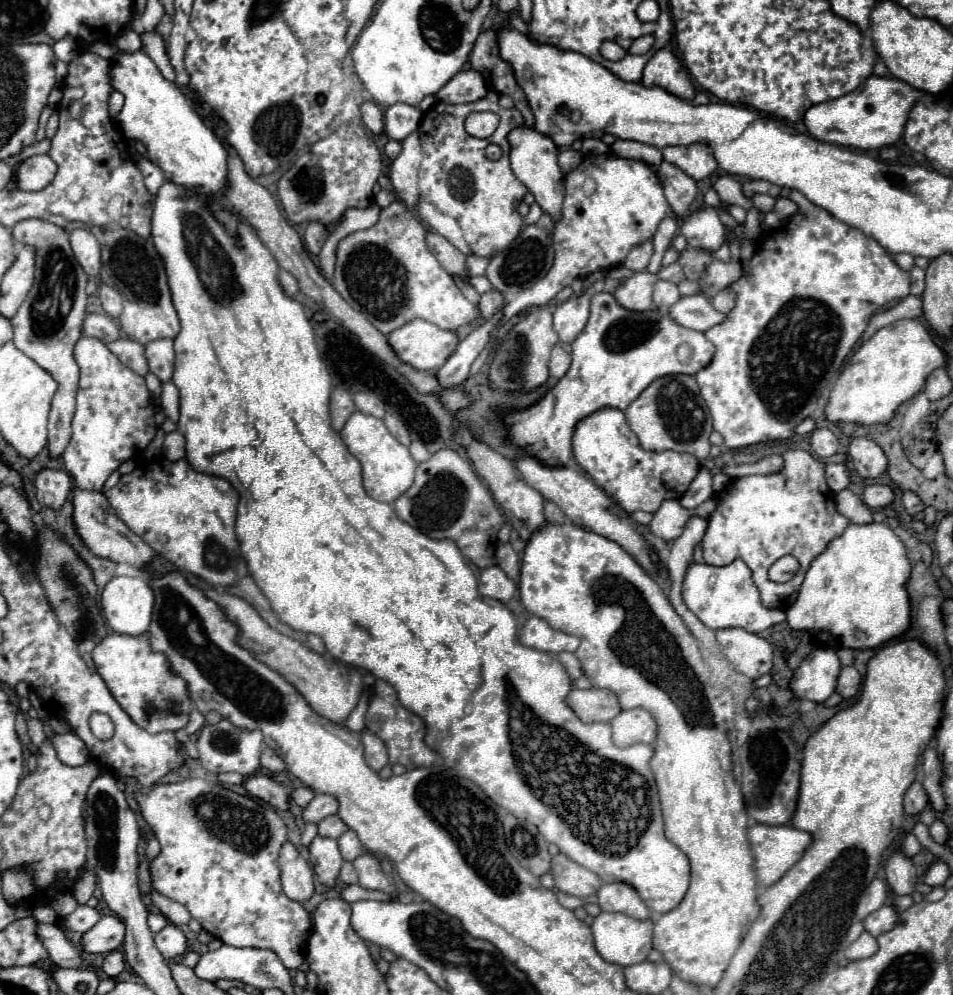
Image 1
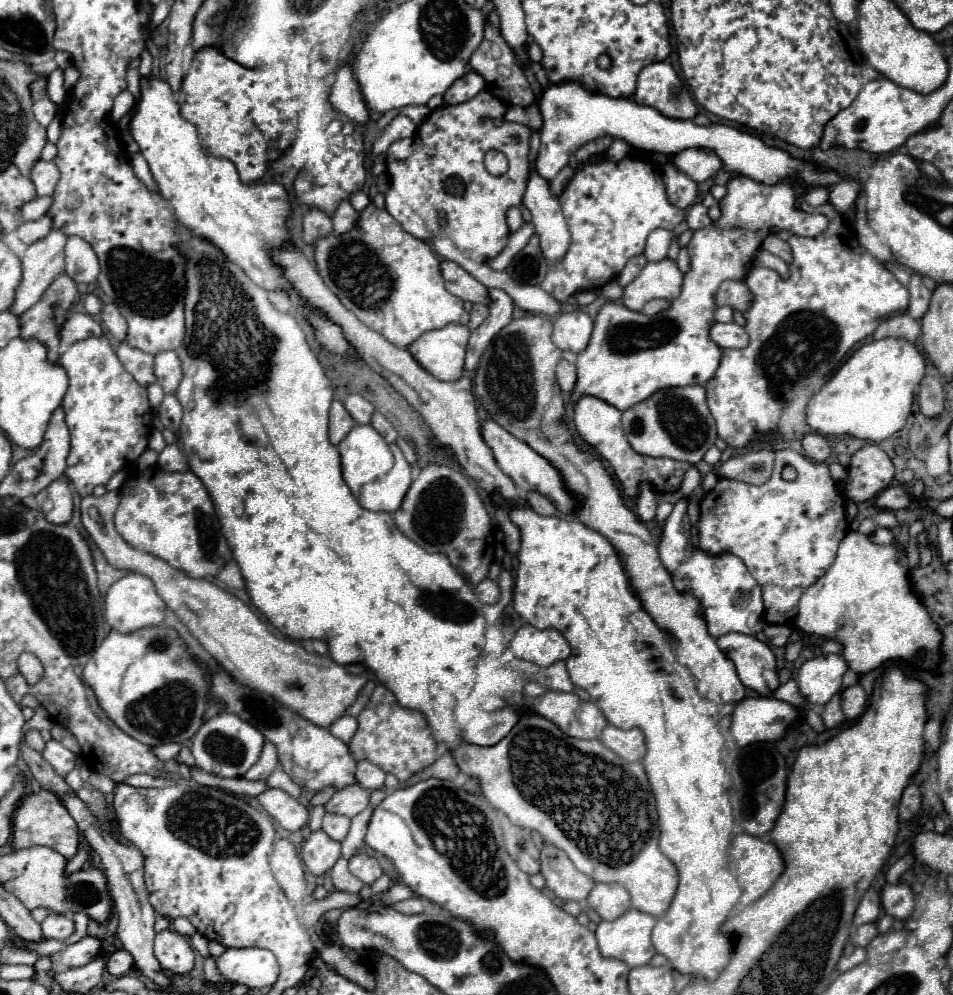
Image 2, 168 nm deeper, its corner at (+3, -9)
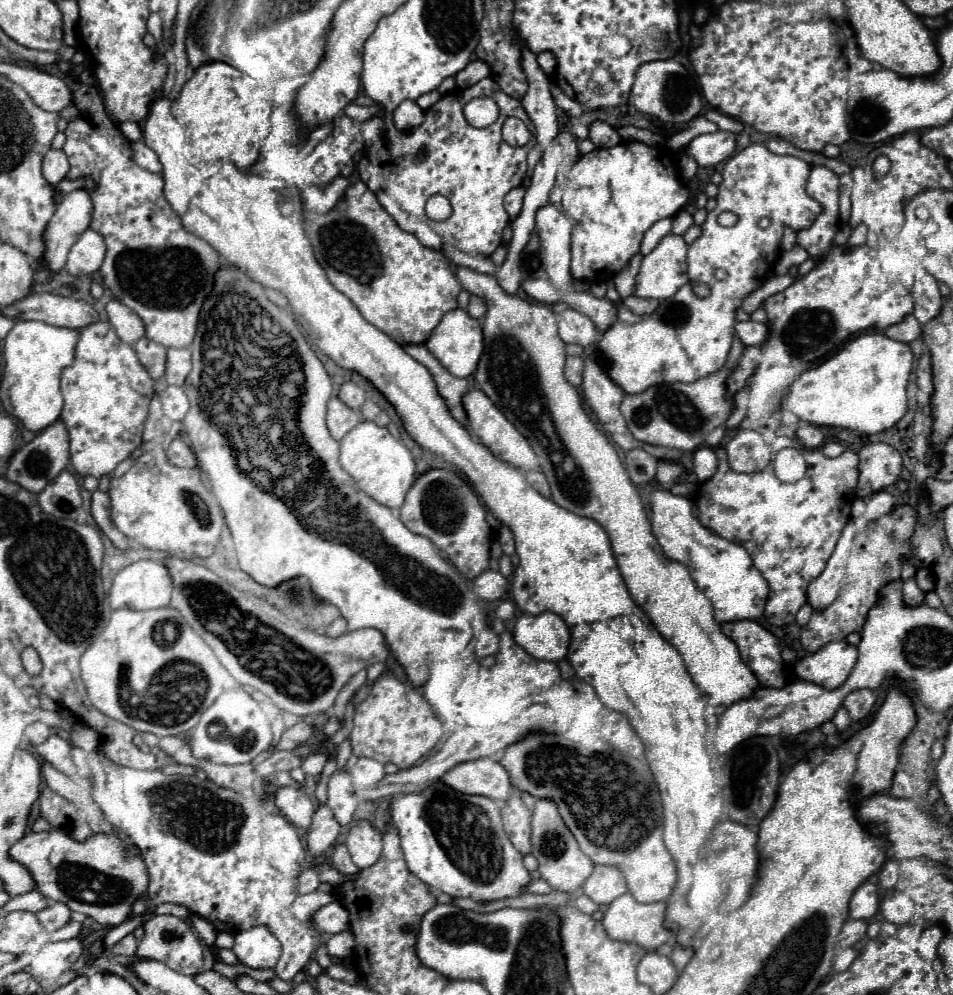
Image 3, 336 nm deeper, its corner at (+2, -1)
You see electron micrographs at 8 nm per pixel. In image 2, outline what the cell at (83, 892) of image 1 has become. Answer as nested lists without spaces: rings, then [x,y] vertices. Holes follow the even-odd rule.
[[[71,914],[71,918],[75,922],[75,934],[71,938],[67,938],[65,944],[73,944],[73,942],[81,940],[87,934],[87,922],[89,922],[89,918],[85,914]]]

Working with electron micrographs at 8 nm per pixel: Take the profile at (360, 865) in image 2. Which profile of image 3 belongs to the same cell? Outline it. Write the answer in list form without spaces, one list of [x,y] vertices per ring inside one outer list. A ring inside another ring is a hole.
[[[358,820],[348,832],[346,846],[350,850],[352,862],[358,868],[368,868],[378,860],[382,852],[382,834],[372,826],[372,822]]]

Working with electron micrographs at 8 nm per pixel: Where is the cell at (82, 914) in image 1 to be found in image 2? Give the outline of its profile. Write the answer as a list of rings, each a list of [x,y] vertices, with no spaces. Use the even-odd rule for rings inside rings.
[[[51,912],[51,914],[41,922],[41,928],[43,928],[43,934],[45,934],[47,938],[67,940],[67,938],[75,932],[75,922],[73,922],[69,916]]]

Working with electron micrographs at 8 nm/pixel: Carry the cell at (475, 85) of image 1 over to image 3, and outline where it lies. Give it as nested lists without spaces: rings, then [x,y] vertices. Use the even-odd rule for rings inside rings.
[[[474,60],[462,72],[456,74],[456,84],[458,84],[458,88],[470,88],[472,84],[480,82],[486,76],[490,76],[488,64],[484,64],[482,60]]]

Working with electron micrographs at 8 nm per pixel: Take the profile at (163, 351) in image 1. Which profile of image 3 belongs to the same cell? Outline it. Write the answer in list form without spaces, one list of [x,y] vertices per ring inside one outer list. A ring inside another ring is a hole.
[[[170,348],[166,362],[166,380],[168,384],[182,386],[186,376],[192,370],[192,354],[188,348]]]

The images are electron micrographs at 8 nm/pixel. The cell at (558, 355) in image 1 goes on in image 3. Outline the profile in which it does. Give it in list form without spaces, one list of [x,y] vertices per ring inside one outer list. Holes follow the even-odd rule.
[[[568,356],[566,360],[566,380],[572,386],[580,386],[582,384],[582,372],[584,372],[584,360],[580,356]]]

